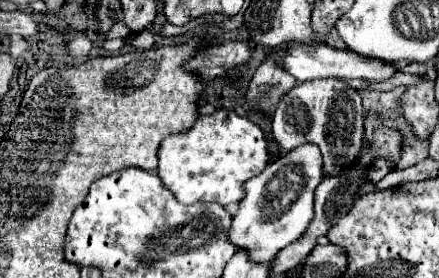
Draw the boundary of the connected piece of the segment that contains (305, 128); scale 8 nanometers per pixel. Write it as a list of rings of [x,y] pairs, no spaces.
[[[320,78],[312,82],[300,82],[278,102],[276,112],[272,116],[272,134],[280,144],[282,152],[290,152],[292,148],[304,142],[318,144],[324,156],[324,174],[340,174],[350,162],[356,160],[356,154],[362,146],[362,98],[342,78]]]

